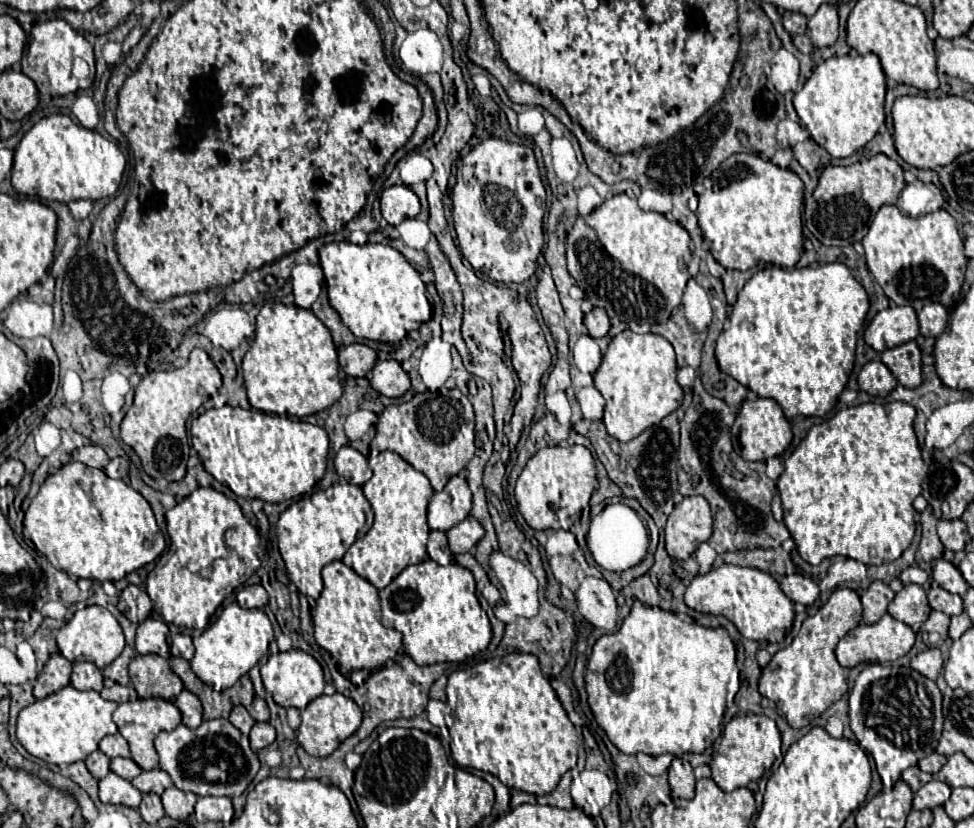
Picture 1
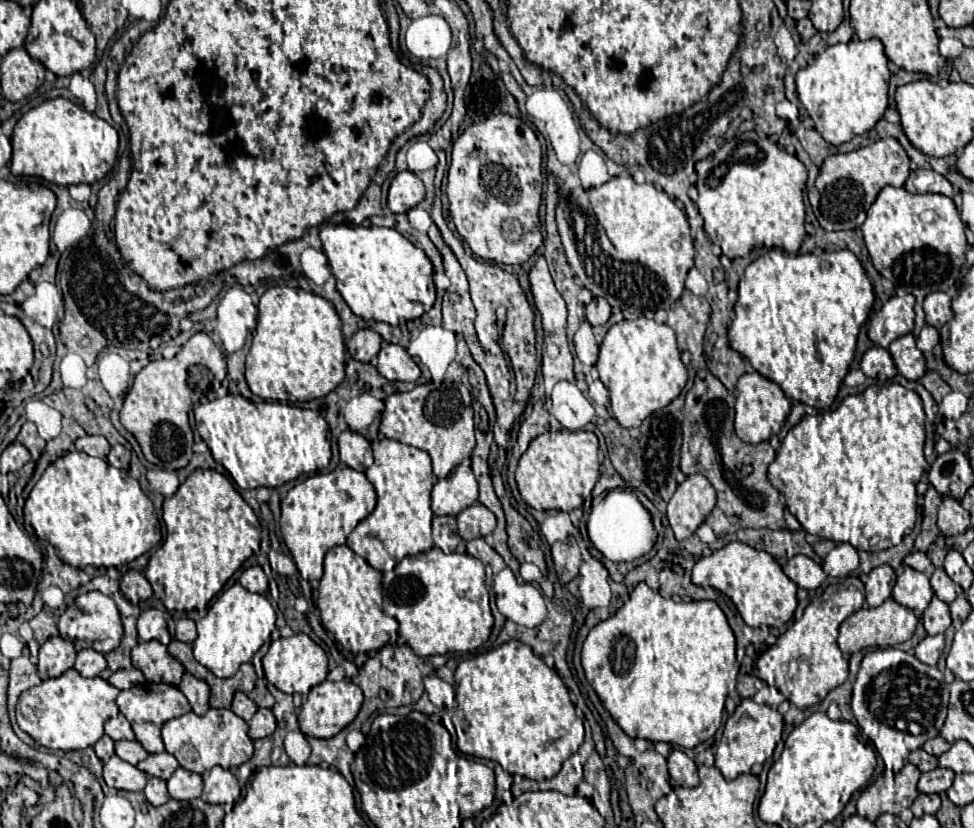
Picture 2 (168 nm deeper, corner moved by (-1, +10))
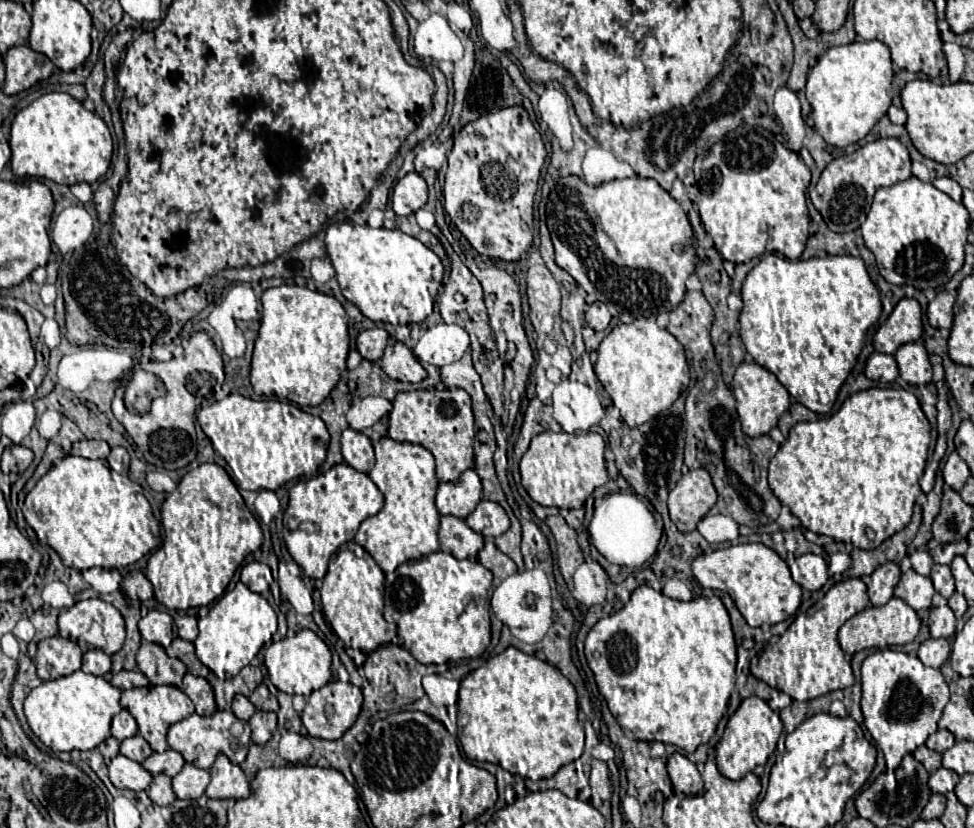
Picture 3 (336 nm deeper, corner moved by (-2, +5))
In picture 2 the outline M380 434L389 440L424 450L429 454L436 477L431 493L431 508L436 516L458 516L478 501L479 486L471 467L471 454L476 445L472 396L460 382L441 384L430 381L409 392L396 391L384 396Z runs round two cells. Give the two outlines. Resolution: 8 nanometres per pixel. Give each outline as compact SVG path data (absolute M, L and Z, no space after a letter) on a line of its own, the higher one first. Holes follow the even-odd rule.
M430 381L415 386L409 392L396 391L384 396L385 408L381 413L380 434L389 440L424 450L429 454L436 479L446 478L462 461L471 459L475 442L475 421L472 396L460 382L441 384Z
M462 461L446 478L436 479L431 493L431 508L436 516L458 516L478 501L479 486L471 461Z

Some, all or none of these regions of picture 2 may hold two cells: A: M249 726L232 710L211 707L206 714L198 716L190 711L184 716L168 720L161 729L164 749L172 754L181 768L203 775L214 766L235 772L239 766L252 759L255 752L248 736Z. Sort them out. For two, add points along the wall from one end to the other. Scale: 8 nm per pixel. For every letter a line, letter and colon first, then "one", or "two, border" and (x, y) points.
A: one

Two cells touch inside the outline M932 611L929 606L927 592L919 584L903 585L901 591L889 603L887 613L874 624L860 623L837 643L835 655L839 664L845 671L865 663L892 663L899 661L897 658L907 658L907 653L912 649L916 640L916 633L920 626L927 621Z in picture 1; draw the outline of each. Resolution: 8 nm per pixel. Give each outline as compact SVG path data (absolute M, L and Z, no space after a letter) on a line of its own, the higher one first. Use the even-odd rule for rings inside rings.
M909 584L903 585L901 591L895 594L889 603L887 613L891 614L895 620L905 622L917 633L920 631L920 626L927 621L931 611L927 592L923 586Z
M886 613L874 624L860 623L837 643L835 655L839 664L845 671L865 663L892 663L899 661L897 658L907 658L907 653L912 649L916 640L916 632L905 622L895 620L891 614Z

